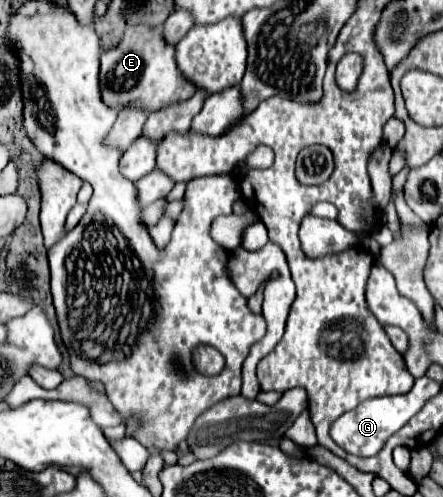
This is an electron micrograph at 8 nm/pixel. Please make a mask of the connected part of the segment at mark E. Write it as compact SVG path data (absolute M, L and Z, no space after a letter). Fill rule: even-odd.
M128 25L120 43L102 53L100 87L102 99L116 109L122 109L126 103L142 103L142 107L150 107L150 111L156 111L166 103L190 99L190 95L194 95L198 89L178 69L174 45L164 39L162 27L150 25Z

